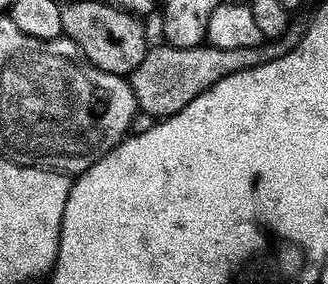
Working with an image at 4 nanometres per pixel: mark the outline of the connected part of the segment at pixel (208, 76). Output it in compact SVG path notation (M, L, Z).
M297 26L287 28L284 35L276 40L266 40L256 46L248 46L240 50L220 50L208 43L197 44L194 48L174 48L165 42L159 48L147 47L146 57L129 73L128 83L139 109L150 118L165 118L184 110L192 98L204 94L220 78L228 74L236 74L240 70L248 70L260 66L264 62L272 62L284 54L291 52L302 41L303 29Z

